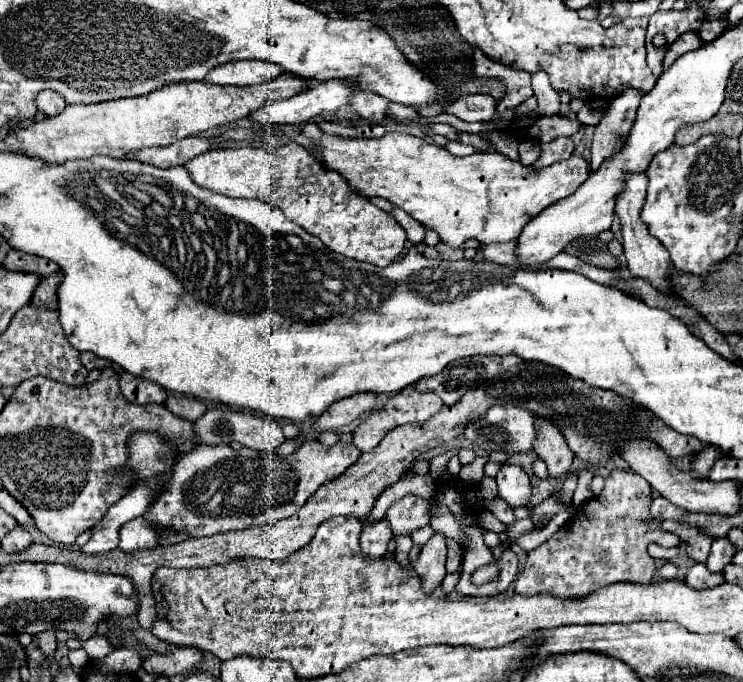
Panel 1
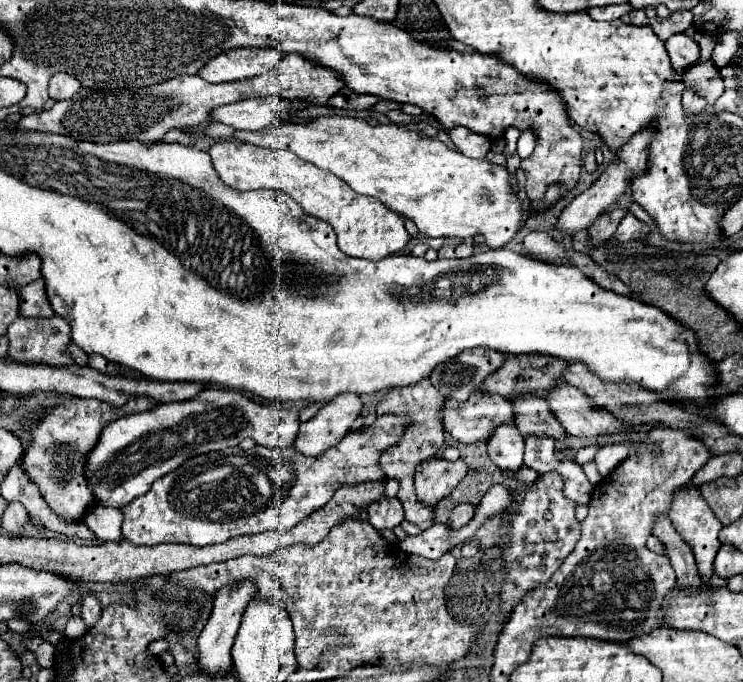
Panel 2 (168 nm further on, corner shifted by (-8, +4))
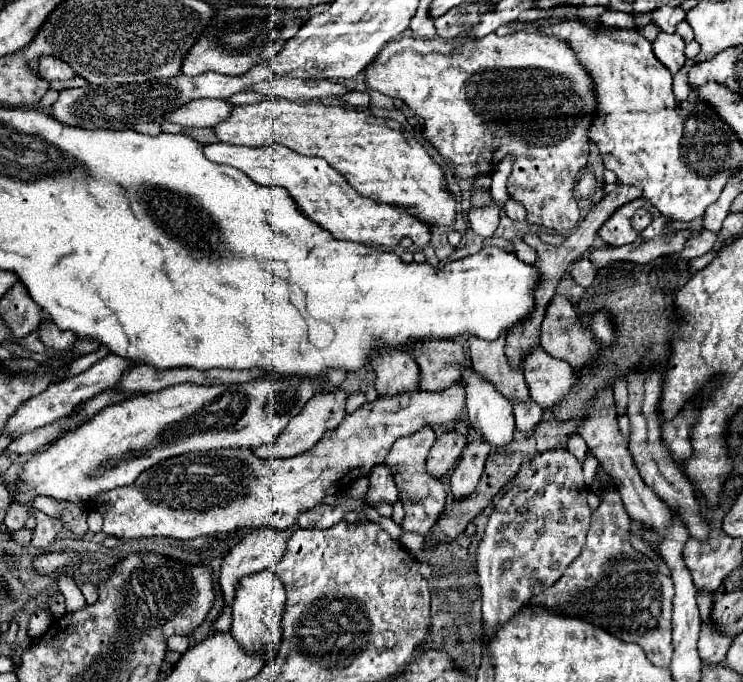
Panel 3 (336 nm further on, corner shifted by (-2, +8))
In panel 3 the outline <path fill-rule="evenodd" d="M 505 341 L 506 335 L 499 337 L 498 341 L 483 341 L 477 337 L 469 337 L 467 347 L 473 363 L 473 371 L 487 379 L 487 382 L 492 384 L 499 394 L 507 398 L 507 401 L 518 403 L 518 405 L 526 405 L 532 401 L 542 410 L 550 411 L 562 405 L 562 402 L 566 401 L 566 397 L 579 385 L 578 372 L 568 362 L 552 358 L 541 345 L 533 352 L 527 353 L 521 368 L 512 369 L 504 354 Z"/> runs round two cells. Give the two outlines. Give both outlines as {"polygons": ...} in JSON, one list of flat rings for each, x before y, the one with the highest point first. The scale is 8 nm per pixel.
{"polygons":[[[506,335,498,338,498,341,483,341,477,337,469,337,467,340,470,352,472,369,480,377,502,394,507,401,526,405,532,401,529,387,525,382,524,372,521,368,512,369,504,354]],[[541,345,527,353,521,369,532,402,544,411,558,408,579,385,578,372,568,362,552,358]]]}

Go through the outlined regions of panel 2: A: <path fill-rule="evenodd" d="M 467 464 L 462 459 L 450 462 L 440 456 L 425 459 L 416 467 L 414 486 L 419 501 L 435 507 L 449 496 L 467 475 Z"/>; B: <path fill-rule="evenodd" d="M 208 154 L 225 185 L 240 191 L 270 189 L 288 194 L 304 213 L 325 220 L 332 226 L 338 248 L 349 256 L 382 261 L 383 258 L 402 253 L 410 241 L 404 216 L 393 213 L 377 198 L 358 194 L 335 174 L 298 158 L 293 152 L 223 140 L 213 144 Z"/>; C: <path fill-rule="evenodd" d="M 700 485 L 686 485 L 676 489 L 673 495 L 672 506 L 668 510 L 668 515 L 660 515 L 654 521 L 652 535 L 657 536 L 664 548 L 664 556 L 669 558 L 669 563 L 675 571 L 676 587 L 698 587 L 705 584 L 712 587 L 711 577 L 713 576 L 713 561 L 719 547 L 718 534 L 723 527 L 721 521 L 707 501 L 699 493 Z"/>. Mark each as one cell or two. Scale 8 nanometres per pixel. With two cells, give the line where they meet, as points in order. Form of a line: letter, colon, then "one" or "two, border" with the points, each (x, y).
A: one
B: one
C: two, border (668, 515), (670, 522), (692, 551), (701, 583)

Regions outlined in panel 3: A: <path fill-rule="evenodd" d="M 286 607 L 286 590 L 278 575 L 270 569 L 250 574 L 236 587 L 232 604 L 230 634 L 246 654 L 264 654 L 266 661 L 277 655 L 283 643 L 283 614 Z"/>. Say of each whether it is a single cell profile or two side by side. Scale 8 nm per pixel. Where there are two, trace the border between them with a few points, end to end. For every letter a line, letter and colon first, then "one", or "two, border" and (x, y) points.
A: one

